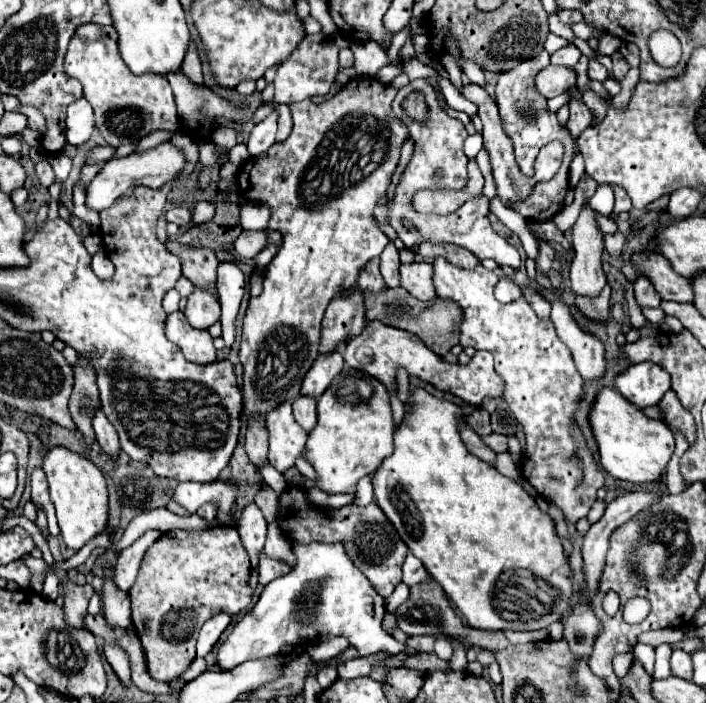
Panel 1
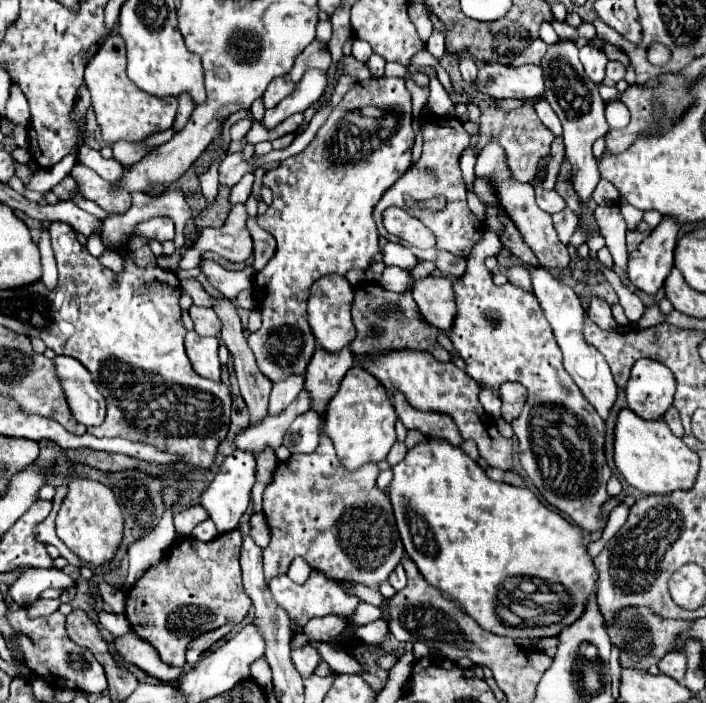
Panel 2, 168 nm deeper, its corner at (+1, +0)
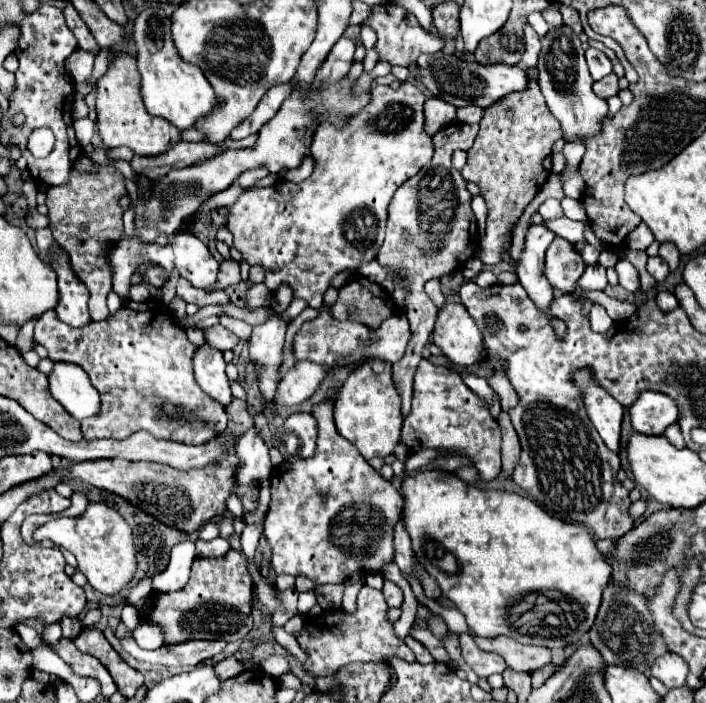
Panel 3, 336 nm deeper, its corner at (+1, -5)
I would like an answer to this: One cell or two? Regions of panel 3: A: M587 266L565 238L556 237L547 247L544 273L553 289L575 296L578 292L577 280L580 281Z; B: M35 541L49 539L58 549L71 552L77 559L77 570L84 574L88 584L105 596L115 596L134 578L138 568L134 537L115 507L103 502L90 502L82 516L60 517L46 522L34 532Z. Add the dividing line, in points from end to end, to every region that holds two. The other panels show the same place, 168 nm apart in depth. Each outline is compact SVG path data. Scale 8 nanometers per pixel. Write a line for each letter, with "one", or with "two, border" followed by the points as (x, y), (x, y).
A: one
B: one

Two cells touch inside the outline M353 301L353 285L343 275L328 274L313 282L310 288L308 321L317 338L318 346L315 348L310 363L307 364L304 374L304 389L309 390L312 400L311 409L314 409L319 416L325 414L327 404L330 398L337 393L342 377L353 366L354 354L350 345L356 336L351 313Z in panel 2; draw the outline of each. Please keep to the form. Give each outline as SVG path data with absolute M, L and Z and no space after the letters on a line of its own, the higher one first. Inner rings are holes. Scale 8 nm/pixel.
M328 274L313 282L308 298L308 321L318 346L326 352L340 352L355 339L356 331L351 313L353 301L353 285L343 275Z
M350 344L336 353L326 352L321 346L315 348L304 374L304 389L309 390L311 409L319 416L325 414L327 404L337 393L342 377L353 366L353 358Z

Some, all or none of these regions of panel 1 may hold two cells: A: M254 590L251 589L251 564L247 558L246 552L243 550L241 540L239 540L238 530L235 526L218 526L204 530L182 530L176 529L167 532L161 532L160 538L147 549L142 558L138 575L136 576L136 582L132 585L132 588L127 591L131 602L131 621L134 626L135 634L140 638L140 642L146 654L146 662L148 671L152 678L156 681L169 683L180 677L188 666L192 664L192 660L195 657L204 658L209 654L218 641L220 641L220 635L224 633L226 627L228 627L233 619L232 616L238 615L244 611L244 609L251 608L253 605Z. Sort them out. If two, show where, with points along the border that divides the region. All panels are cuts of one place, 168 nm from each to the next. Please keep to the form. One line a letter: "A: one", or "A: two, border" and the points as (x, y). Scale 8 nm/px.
A: two, border (231, 616), (227, 612), (218, 612), (199, 629), (196, 640), (197, 655)

